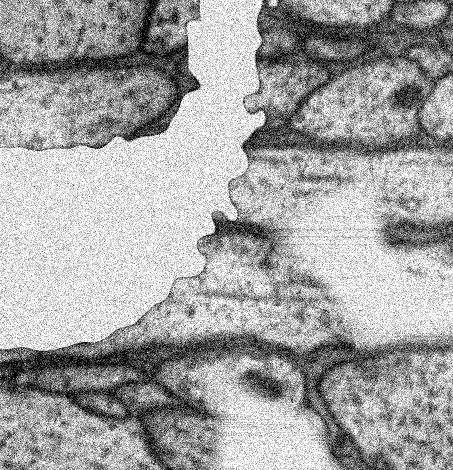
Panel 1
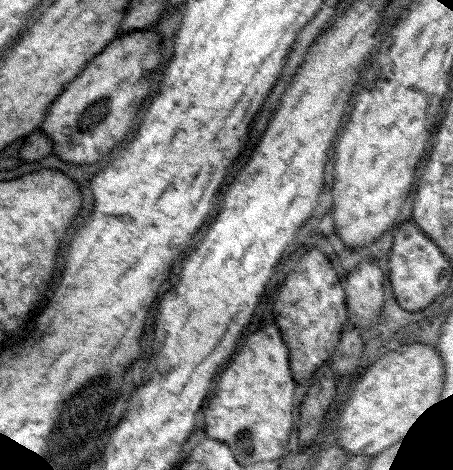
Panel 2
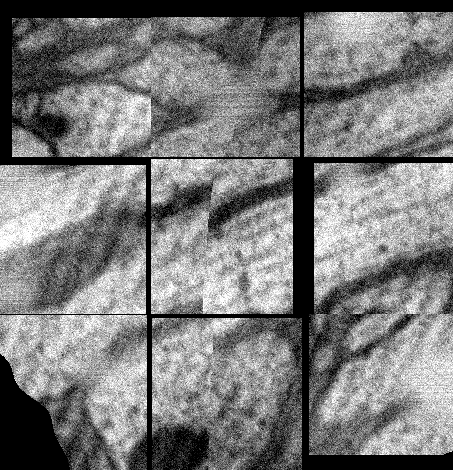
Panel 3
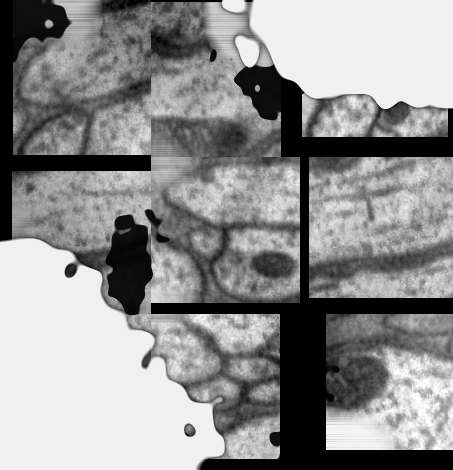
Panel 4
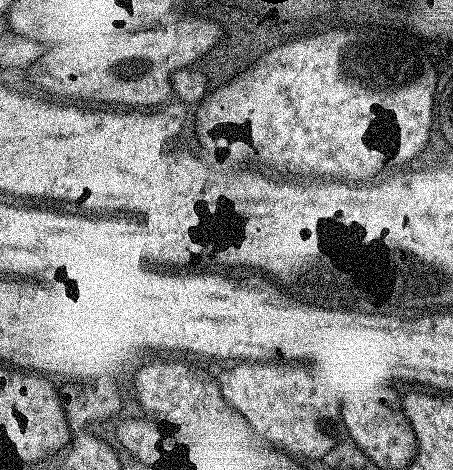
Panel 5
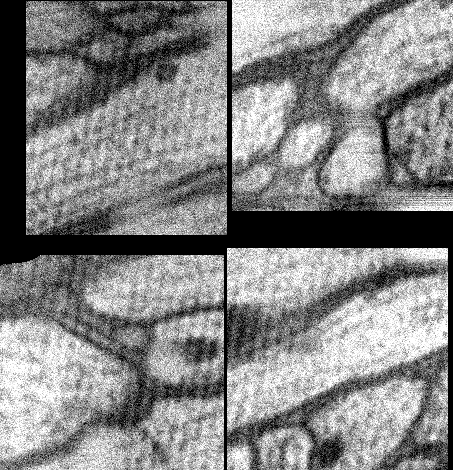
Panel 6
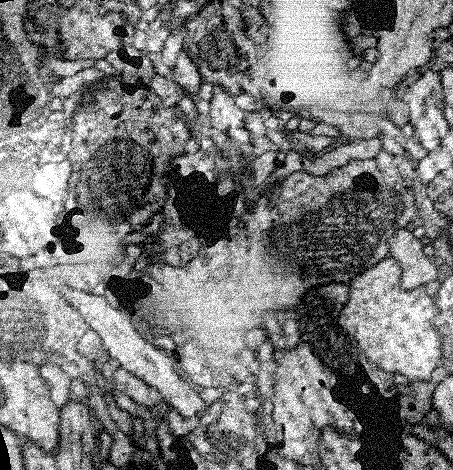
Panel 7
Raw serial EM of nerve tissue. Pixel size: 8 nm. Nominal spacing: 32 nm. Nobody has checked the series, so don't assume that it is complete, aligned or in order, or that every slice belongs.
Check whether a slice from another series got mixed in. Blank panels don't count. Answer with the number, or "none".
7

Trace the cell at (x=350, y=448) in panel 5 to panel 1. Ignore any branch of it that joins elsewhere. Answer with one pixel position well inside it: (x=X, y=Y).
(x=435, y=61)

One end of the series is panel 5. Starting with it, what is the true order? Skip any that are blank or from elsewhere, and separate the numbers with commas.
5, 4, 3, 2, 6, 1

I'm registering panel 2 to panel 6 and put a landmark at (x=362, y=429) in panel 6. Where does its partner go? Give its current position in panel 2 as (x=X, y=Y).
(x=255, y=400)

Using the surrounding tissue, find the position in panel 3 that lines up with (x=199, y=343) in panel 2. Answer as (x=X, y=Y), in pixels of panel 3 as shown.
(x=133, y=170)

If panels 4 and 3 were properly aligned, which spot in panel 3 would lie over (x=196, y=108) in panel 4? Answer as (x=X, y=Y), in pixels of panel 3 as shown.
(x=107, y=285)

